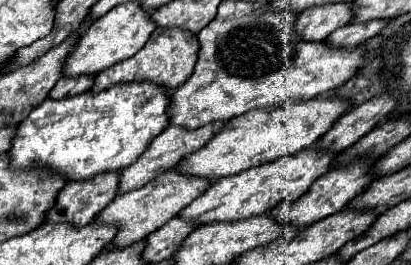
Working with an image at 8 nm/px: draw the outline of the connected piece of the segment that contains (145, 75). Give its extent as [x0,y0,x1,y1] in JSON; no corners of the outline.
[92,27,200,91]

